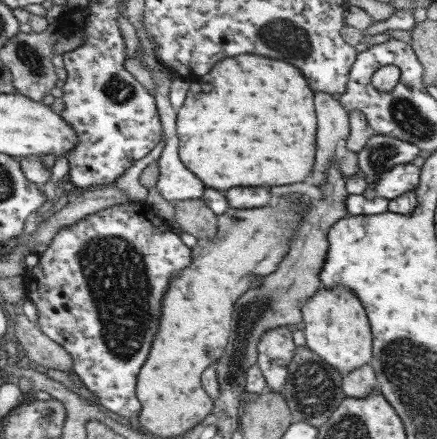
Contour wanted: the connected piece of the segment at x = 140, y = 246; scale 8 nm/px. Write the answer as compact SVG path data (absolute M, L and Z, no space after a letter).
M144 200L132 203L115 204L114 206L103 208L84 216L82 220L78 220L76 224L70 224L66 228L62 228L56 238L50 242L47 249L38 256L38 264L31 269L32 278L28 282L29 300L33 303L37 310L37 322L39 327L45 334L55 342L58 342L74 361L73 371L78 374L85 384L86 389L92 394L95 404L99 404L102 409L116 413L126 419L134 418L142 413L142 404L138 400L137 384L140 371L149 359L150 351L153 348L153 342L156 339L158 330L161 328L162 310L165 307L165 298L169 292L170 284L173 283L174 276L178 276L184 269L190 268L193 264L193 249L186 246L182 242L179 234L172 232L171 223L164 218L160 218L152 208L144 203Z

